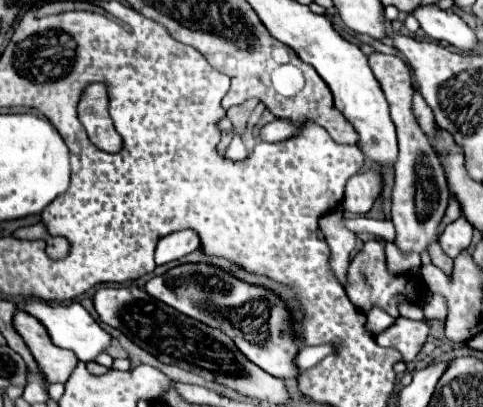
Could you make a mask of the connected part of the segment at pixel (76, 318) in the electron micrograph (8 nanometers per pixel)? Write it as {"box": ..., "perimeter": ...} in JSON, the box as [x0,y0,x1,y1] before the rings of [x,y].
{"box":[18,299,112,363],"perimeter":[[[30,299],[30,301],[26,301],[26,303],[20,303],[18,309],[24,311],[24,313],[28,313],[28,315],[32,315],[32,317],[36,317],[36,319],[44,325],[44,329],[48,331],[48,335],[50,335],[50,339],[52,339],[52,343],[54,343],[56,347],[74,351],[74,355],[76,355],[80,361],[84,361],[84,363],[92,361],[98,353],[106,351],[106,347],[108,347],[110,341],[112,341],[112,337],[90,317],[90,313],[88,313],[78,301],[52,305],[52,303],[44,303],[44,301]]]}

